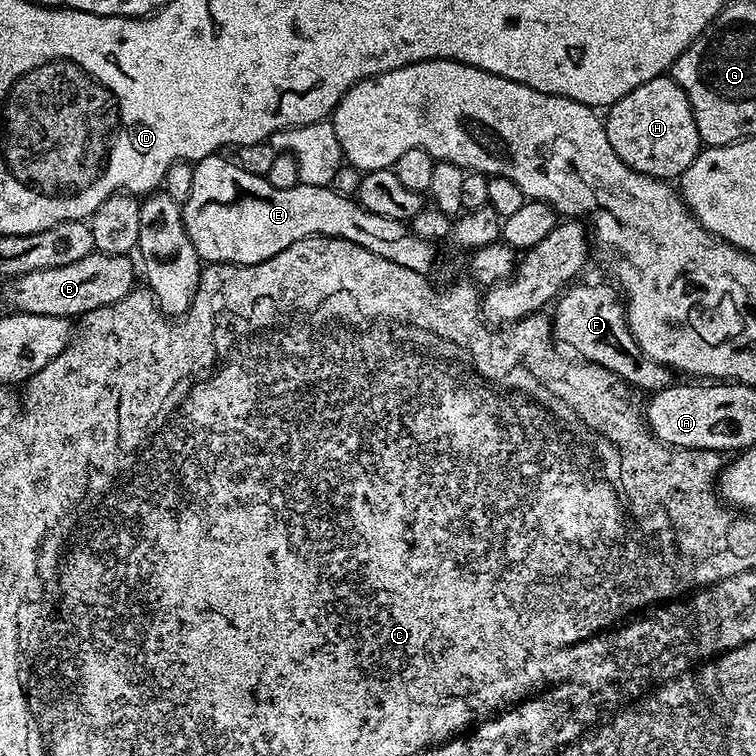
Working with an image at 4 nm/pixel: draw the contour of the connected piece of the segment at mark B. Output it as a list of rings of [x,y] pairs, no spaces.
[[[94,250],[86,258],[78,258],[78,262],[70,262],[66,266],[34,270],[12,277],[3,285],[4,296],[17,312],[83,318],[86,313],[110,306],[134,291],[138,284],[138,268],[134,260],[132,265],[132,260],[131,255],[107,256]]]

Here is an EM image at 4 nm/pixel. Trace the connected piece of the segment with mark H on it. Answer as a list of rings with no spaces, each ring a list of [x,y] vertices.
[[[671,75],[656,76],[650,82],[642,82],[642,86],[630,90],[630,94],[611,105],[607,112],[603,117],[606,138],[610,138],[614,154],[618,154],[618,158],[636,172],[672,182],[702,151],[690,102],[682,86],[678,86]]]

